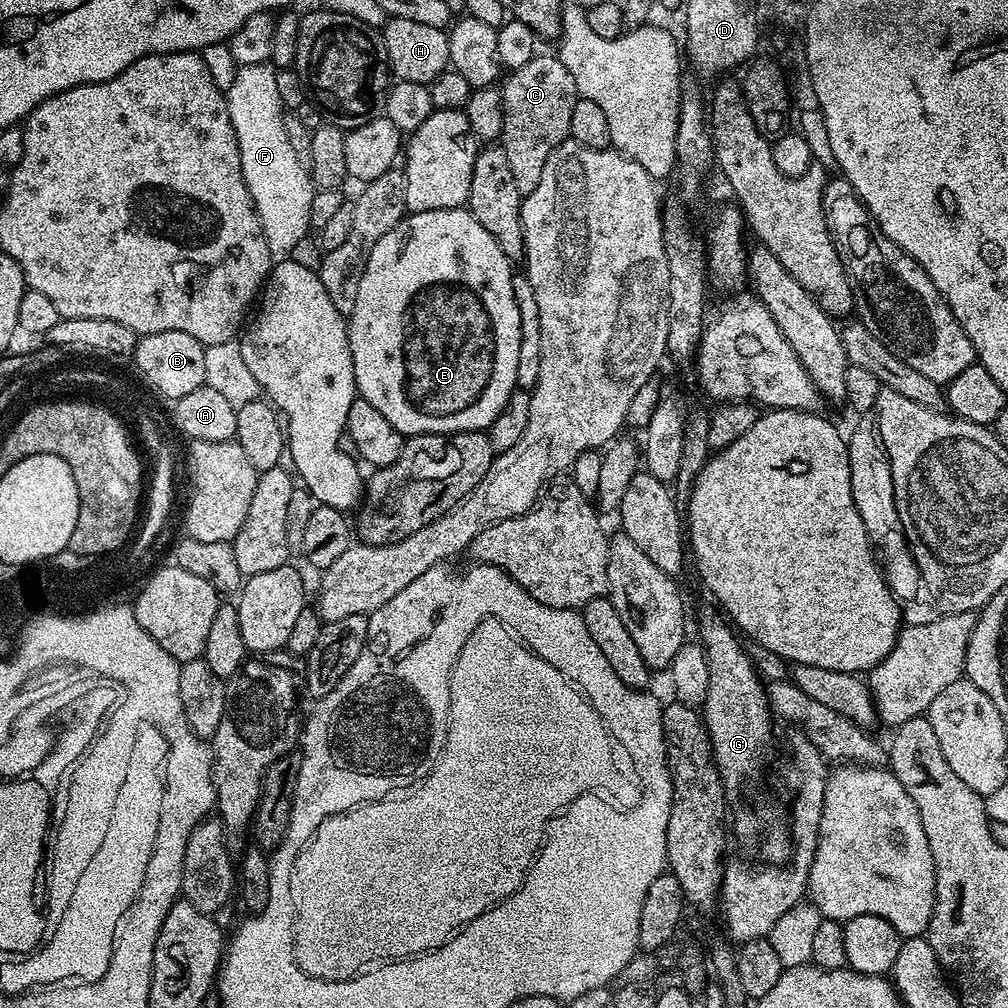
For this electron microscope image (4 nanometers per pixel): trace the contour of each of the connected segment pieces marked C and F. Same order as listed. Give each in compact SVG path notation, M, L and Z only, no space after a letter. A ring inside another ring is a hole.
M536 54L524 66L507 73L508 81L502 84L502 110L504 129L499 143L506 150L514 182L518 185L521 197L529 196L542 178L542 166L546 158L570 136L570 118L574 118L577 102L574 77L570 70L562 66L559 55L542 56Z
M271 63L237 67L234 82L226 90L230 122L238 138L242 158L242 178L250 190L250 198L260 219L260 229L273 257L289 255L299 241L310 232L310 202L314 185L309 169L298 158L286 138L286 109L278 98L277 69Z

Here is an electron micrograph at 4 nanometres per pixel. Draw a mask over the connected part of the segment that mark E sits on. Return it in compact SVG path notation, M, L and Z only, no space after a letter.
M467 207L405 215L389 232L382 234L374 250L370 250L362 273L362 282L358 282L358 302L354 302L352 315L347 317L350 354L354 358L354 378L359 399L370 402L370 406L379 410L385 416L386 422L390 422L390 426L394 426L394 430L398 430L401 436L407 438L431 432L487 430L506 406L510 394L517 391L518 342L522 338L522 330L518 322L518 302L514 302L514 269L511 267L513 265L498 246L498 242L494 242L494 238L490 238L490 234L486 234L486 230L478 226Z

